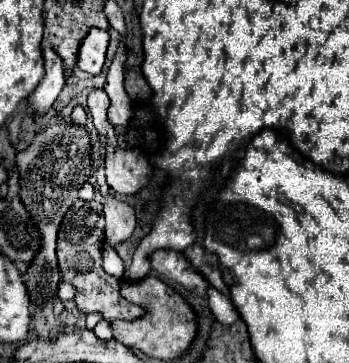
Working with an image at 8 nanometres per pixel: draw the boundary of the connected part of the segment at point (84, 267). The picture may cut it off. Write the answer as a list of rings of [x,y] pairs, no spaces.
[[[76,200],[68,214],[62,220],[60,232],[58,232],[58,264],[62,272],[62,280],[72,284],[76,288],[74,302],[80,312],[100,312],[104,320],[134,320],[136,316],[142,316],[142,308],[134,306],[128,300],[120,300],[121,281],[104,272],[102,268],[102,248],[104,248],[104,206],[98,200],[86,202]]]

